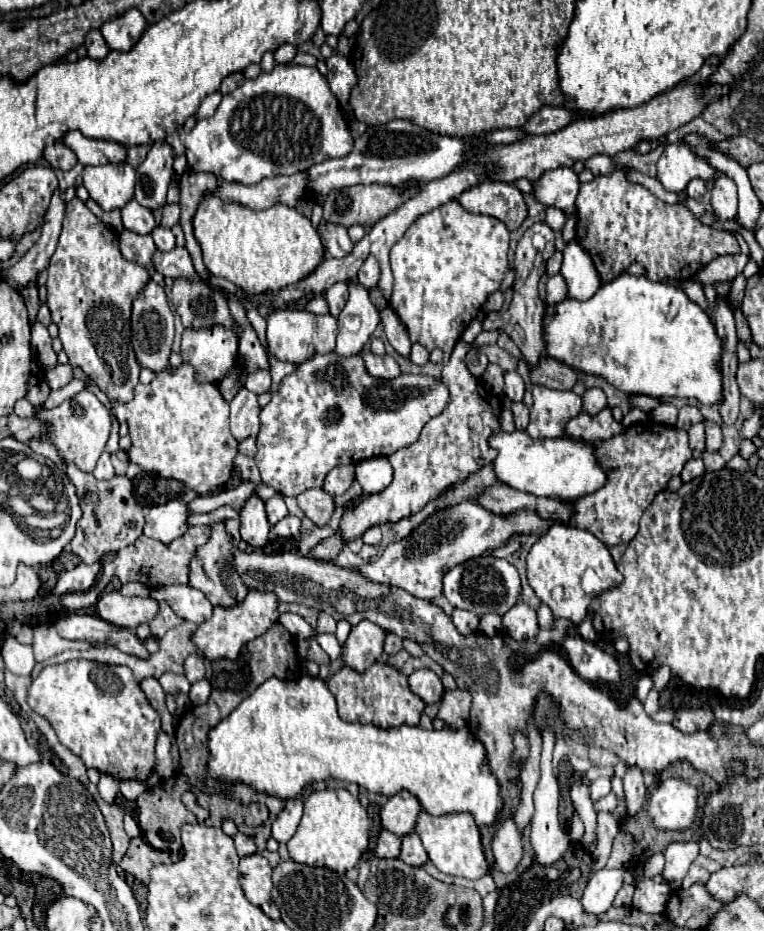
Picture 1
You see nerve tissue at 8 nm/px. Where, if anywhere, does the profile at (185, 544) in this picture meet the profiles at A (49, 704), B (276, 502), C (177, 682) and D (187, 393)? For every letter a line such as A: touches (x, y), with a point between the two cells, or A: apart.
A: apart
B: apart
C: apart
D: apart

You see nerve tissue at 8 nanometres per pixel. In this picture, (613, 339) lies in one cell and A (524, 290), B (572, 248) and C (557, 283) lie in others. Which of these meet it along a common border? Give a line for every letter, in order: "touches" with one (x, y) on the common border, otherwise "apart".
A: touches (543, 330)
B: touches (585, 299)
C: touches (557, 303)

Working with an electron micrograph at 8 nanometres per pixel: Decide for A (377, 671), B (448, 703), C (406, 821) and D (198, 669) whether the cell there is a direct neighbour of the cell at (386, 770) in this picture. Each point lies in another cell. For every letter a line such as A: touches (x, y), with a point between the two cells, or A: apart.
A: touches (361, 721)
B: touches (457, 729)
C: touches (410, 793)
D: apart

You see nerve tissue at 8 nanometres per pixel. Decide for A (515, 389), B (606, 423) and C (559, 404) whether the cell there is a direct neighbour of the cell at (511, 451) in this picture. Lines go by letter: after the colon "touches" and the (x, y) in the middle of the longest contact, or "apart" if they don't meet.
A: apart
B: touches (580, 439)
C: touches (543, 436)

